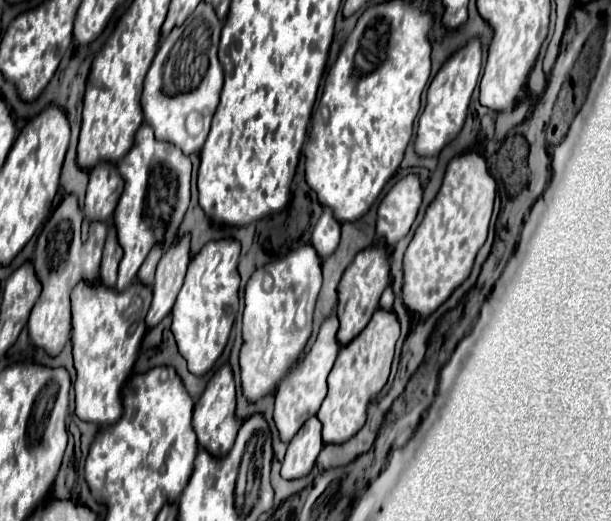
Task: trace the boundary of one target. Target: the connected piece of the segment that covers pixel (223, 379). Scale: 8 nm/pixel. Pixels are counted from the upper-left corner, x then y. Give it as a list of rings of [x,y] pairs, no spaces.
[[[225,363],[213,373],[203,395],[195,403],[195,411],[193,411],[193,429],[197,433],[197,441],[201,447],[205,447],[215,457],[223,457],[233,447],[237,429],[241,425],[241,421],[235,417],[235,407],[237,407],[237,397],[235,397],[233,371],[229,363]]]

